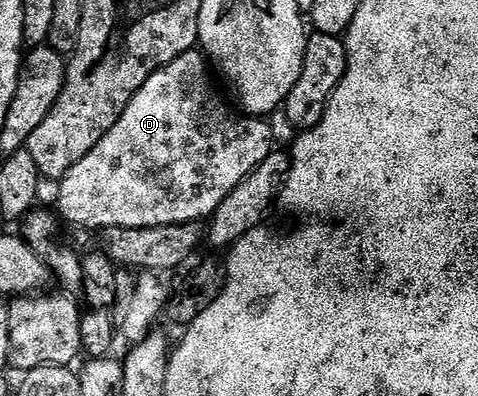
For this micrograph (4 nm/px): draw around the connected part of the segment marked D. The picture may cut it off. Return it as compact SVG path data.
M197 50L183 53L175 62L151 74L135 98L131 98L119 122L99 138L95 150L87 158L79 158L59 181L61 189L57 192L55 208L60 219L77 228L108 230L189 224L212 216L219 202L275 148L270 121L233 109L213 85L212 75L210 61Z

